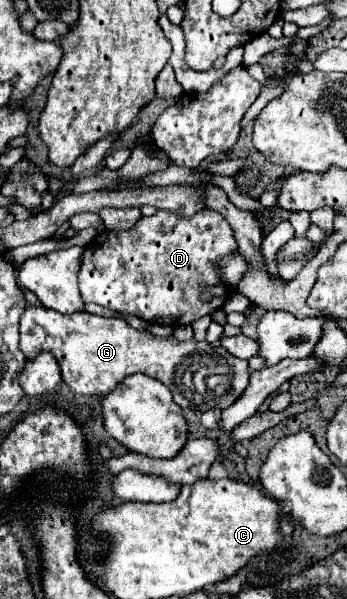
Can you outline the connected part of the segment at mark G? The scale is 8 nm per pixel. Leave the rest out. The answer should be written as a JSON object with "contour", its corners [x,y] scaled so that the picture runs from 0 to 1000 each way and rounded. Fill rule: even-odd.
{"contour":[[[81,511],[58,531],[63,588],[81,601],[110,594],[115,584],[150,588],[179,618],[179,634],[219,658],[294,658],[323,654],[363,628],[421,624],[478,641],[519,681],[599,688],[611,681],[651,684],[674,674],[715,644],[720,614],[715,601],[692,601],[651,588],[634,574],[571,568],[519,571],[501,561],[450,564],[421,551],[386,551],[357,534],[300,531],[259,521],[173,524],[138,514]],[[536,601],[536,614],[513,614]]]}

